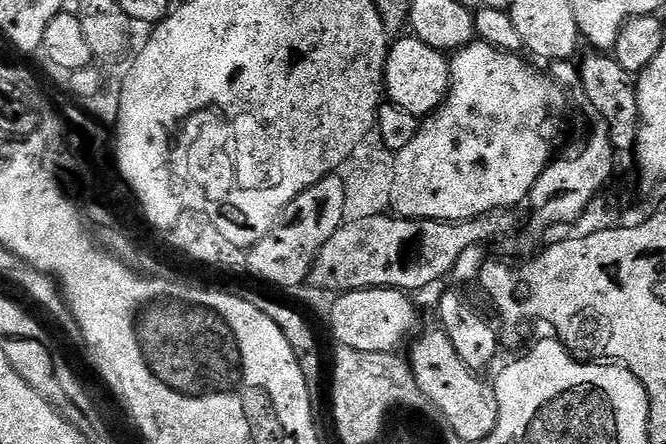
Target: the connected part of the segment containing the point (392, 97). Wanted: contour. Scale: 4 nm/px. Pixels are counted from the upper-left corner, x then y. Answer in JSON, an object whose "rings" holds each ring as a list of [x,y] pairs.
{"rings":[[[404,34],[388,49],[388,61],[384,67],[384,91],[391,103],[397,104],[402,110],[410,110],[410,114],[425,117],[448,97],[448,87],[452,81],[452,66],[449,57],[436,48],[426,46],[417,36]]]}

